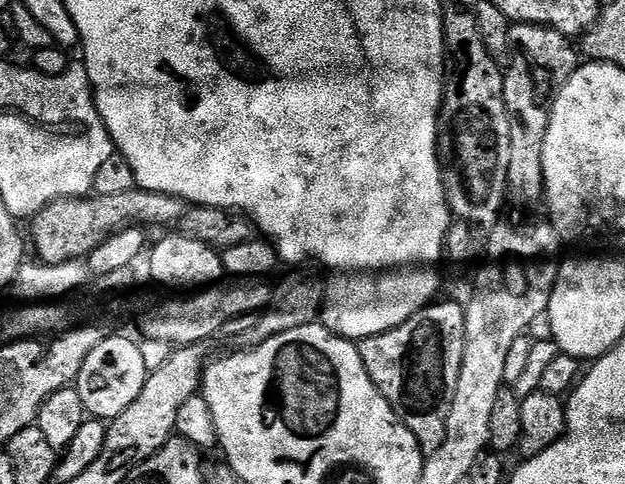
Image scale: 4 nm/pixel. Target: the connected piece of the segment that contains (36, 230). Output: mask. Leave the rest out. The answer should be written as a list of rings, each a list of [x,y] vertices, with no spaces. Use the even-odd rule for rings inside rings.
[[[138,187],[121,191],[121,195],[65,197],[49,203],[30,218],[29,245],[35,248],[34,256],[45,263],[77,261],[86,258],[106,237],[124,227],[178,226],[188,208],[187,202],[179,197]]]

